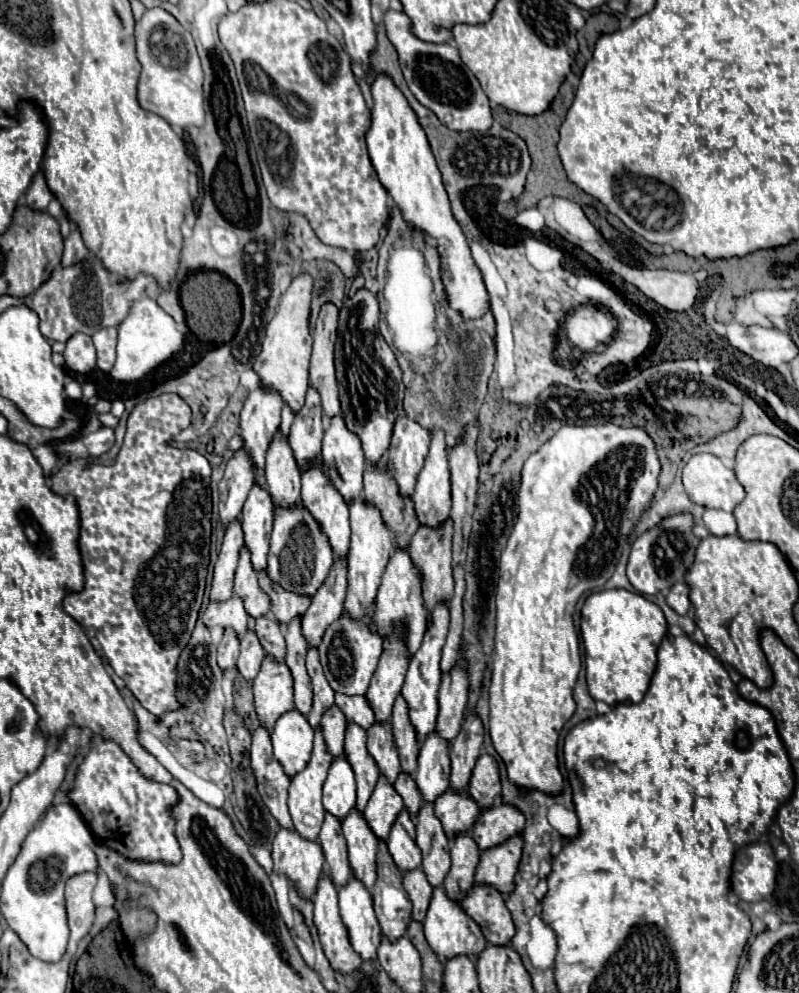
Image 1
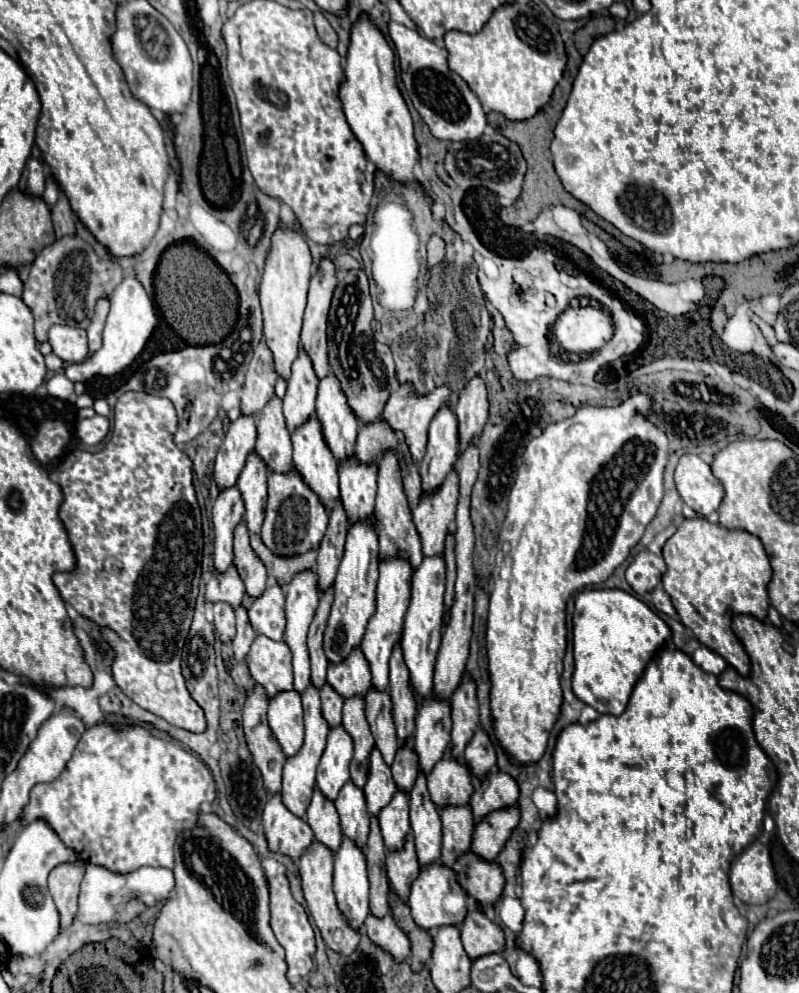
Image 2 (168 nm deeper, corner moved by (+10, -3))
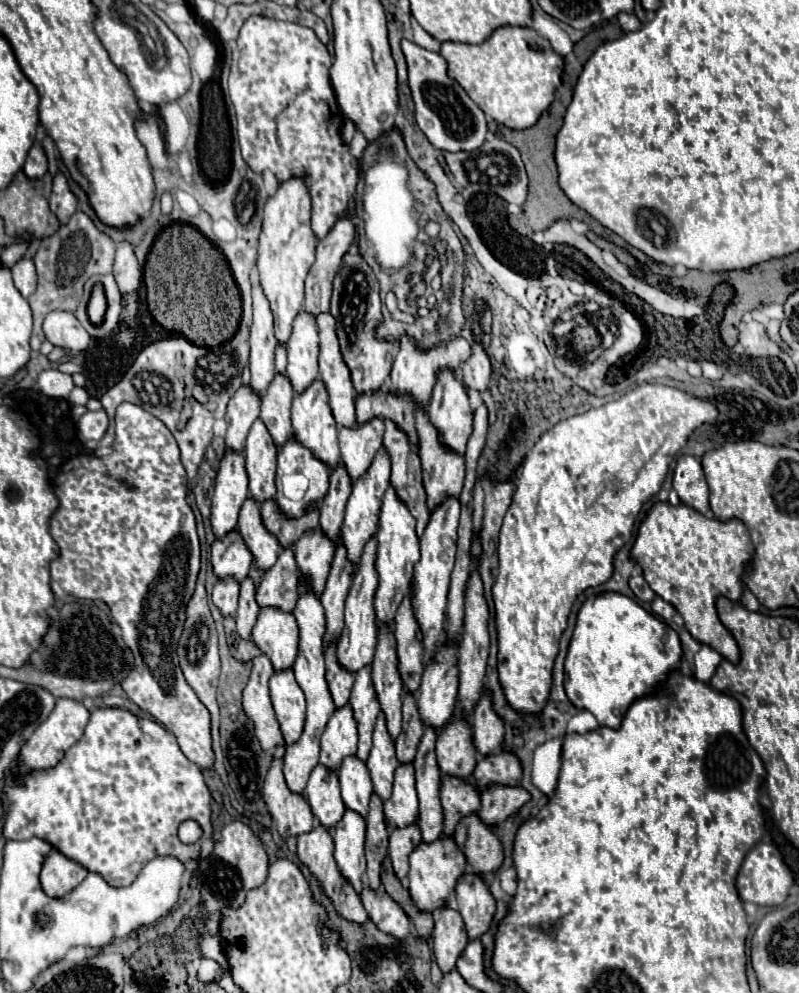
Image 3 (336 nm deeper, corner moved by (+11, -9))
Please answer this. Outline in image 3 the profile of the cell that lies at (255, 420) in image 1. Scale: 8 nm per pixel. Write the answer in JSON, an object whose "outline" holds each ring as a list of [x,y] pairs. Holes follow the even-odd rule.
{"outline":[[[253,274],[251,278],[251,294],[253,294],[253,324],[251,324],[251,386],[263,394],[263,390],[271,384],[271,378],[275,376],[275,364],[273,364],[273,352],[277,346],[275,334],[273,334],[273,312],[269,306],[267,296],[263,294],[263,288]]]}

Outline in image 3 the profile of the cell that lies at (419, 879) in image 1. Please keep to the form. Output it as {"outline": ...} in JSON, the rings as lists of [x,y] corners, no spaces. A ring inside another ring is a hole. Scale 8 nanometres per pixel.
{"outline":[[[413,822],[413,824],[405,826],[405,828],[391,828],[391,834],[389,834],[389,858],[393,862],[395,874],[401,878],[403,884],[407,884],[409,854],[419,842],[421,842],[421,830],[419,830],[417,822]]]}

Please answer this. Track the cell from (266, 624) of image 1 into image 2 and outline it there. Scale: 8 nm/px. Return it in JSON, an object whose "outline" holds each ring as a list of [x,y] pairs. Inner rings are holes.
{"outline":[[[270,584],[264,590],[264,596],[256,598],[252,608],[248,610],[248,618],[252,628],[258,634],[268,636],[270,640],[282,640],[284,634],[284,594],[282,588]]]}

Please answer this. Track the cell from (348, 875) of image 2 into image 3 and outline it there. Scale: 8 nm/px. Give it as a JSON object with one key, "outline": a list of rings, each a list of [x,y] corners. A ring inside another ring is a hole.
{"outline":[[[345,810],[339,824],[333,828],[335,838],[335,860],[341,868],[341,874],[361,892],[365,880],[365,818],[355,810]]]}

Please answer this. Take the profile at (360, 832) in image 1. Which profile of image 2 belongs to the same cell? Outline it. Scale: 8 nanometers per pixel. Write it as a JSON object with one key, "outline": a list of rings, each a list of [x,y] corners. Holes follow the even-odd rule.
{"outline":[[[352,782],[344,784],[334,806],[340,816],[342,834],[362,850],[368,840],[368,824],[370,824],[362,790],[352,788]]]}

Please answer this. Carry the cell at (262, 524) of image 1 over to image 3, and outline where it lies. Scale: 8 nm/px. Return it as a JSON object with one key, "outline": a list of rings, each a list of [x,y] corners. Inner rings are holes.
{"outline":[[[257,418],[247,434],[245,444],[249,492],[257,502],[275,496],[275,468],[277,468],[277,446],[265,428],[263,420]]]}

